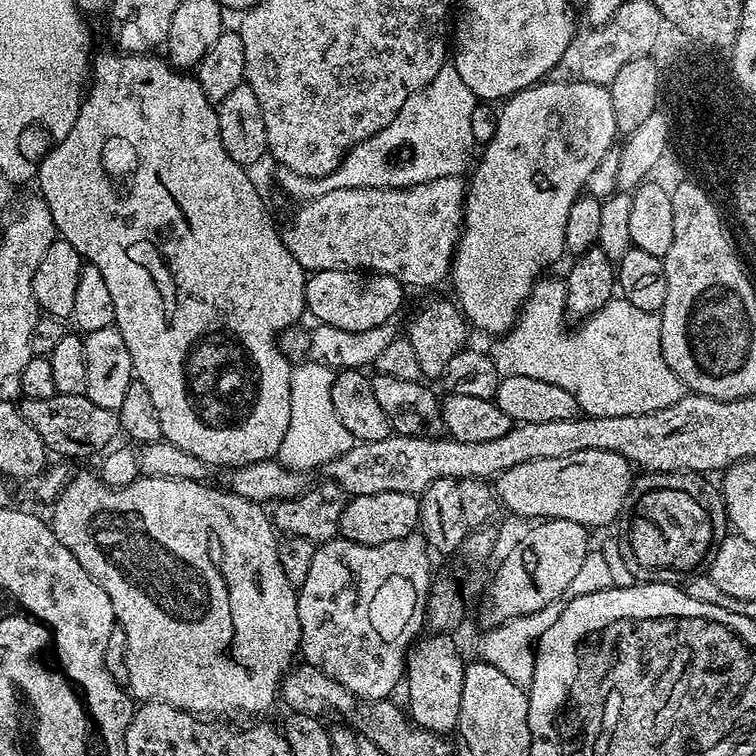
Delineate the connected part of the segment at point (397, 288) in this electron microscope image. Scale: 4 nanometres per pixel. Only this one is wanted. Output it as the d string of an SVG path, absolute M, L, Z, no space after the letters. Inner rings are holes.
M322 270L311 273L304 282L304 307L307 315L313 316L325 328L337 328L346 332L362 332L374 330L374 326L382 326L393 319L392 315L404 304L405 285L389 276L361 274L359 271L343 272L342 270Z

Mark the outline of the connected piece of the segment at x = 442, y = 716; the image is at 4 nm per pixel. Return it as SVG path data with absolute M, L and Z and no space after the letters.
M428 634L415 641L406 657L406 712L413 724L437 734L455 733L462 706L461 688L464 681L465 657L460 657L456 644L448 634Z

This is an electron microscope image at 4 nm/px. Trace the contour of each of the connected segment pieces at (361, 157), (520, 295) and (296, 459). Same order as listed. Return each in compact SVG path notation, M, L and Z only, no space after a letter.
M445 62L442 70L438 70L434 82L430 82L422 91L413 92L412 95L408 96L402 106L402 110L398 110L398 114L394 119L378 134L374 134L360 144L354 145L344 155L344 161L328 176L324 176L320 180L305 180L304 177L298 174L285 171L280 184L290 195L304 196L303 198L315 198L332 190L358 188L358 182L390 182L390 188L392 188L392 182L406 182L404 178L408 178L408 176L392 176L386 170L386 160L384 158L386 158L386 154L390 150L394 152L400 144L406 144L406 142L412 144L416 148L416 152L418 152L418 182L420 184L429 184L447 176L460 176L463 173L463 168L466 167L465 169L467 169L469 167L468 155L474 151L472 135L470 134L470 114L474 114L477 103L476 95L470 90L470 86L466 86L466 82L462 82L462 74L458 74L455 63Z
M581 78L556 80L553 84L548 83L534 84L531 88L522 90L516 93L515 96L508 97L506 103L498 112L498 130L494 130L494 138L490 138L490 142L483 145L481 152L484 153L480 156L480 165L476 169L474 169L475 167L471 169L471 172L473 171L472 184L470 180L470 185L466 190L464 223L460 229L460 240L456 243L456 250L450 269L450 281L452 280L453 292L451 295L463 313L465 321L475 331L477 328L480 332L489 332L493 338L498 338L509 331L512 324L515 323L515 318L519 315L524 301L531 296L532 287L536 285L537 280L547 273L544 271L560 255L565 255L566 217L570 214L570 206L574 206L576 197L587 189L590 174L594 174L594 166L598 166L598 162L602 162L602 158L606 158L606 154L613 151L615 144L612 143L618 139L616 123L614 122L614 106L610 103L610 94L605 85L591 84Z
M307 362L291 369L290 382L290 426L286 426L286 438L276 451L275 459L284 468L294 472L311 473L311 468L323 469L334 458L346 454L353 446L350 430L338 422L334 414L334 402L330 402L333 369L319 362Z

